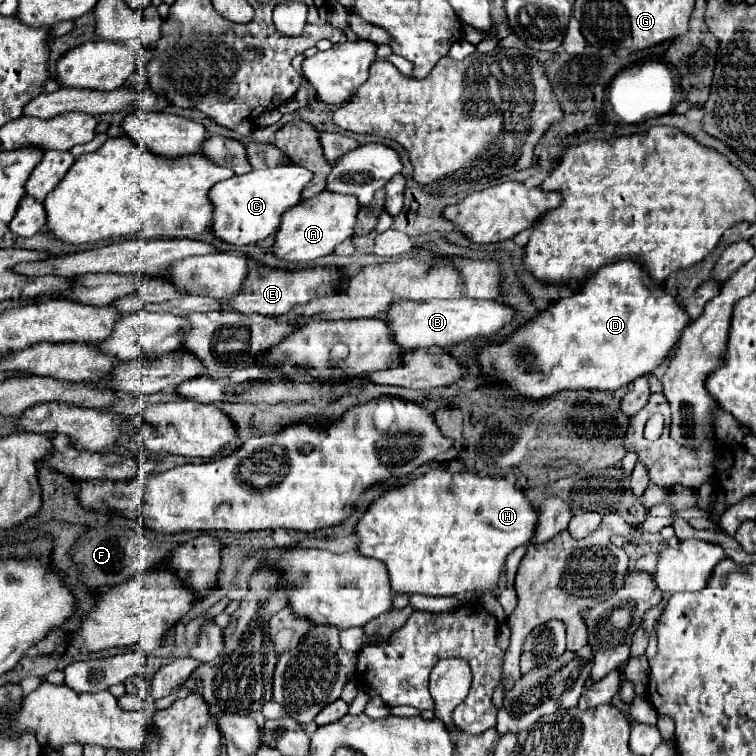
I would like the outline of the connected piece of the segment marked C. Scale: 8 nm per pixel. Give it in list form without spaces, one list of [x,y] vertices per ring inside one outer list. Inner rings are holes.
[[[289,163],[219,181],[209,191],[209,197],[215,205],[211,231],[231,245],[259,243],[265,237],[275,235],[281,225],[281,215],[301,201],[301,191],[305,189],[305,185],[309,185],[311,179],[313,173],[309,169]]]

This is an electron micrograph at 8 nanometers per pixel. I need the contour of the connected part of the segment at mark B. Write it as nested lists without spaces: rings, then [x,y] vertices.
[[[429,299],[429,301],[397,301],[387,311],[387,321],[391,323],[397,345],[403,353],[425,347],[451,347],[477,337],[497,335],[503,327],[507,327],[517,311],[503,301],[485,301],[485,299]]]

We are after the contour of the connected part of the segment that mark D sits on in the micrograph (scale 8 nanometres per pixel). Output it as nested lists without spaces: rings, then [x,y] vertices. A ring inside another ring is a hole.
[[[617,261],[601,267],[579,293],[559,299],[501,345],[483,347],[477,357],[483,373],[497,377],[503,385],[511,385],[513,391],[517,389],[517,393],[527,399],[543,399],[561,389],[615,391],[633,383],[637,377],[655,371],[677,345],[687,325],[689,317],[675,295],[667,293],[663,285],[649,281],[649,273],[645,273],[641,265],[633,265],[633,261]]]

